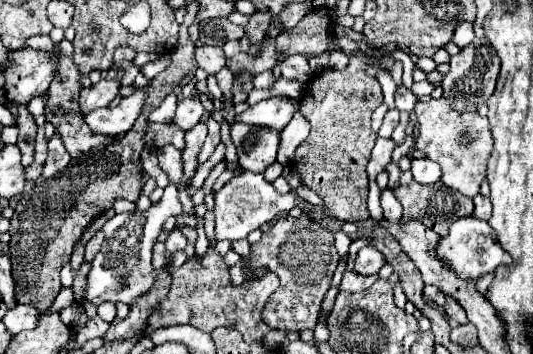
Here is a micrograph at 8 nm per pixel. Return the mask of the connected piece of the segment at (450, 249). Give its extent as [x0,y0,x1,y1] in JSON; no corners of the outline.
[438,217,510,279]

